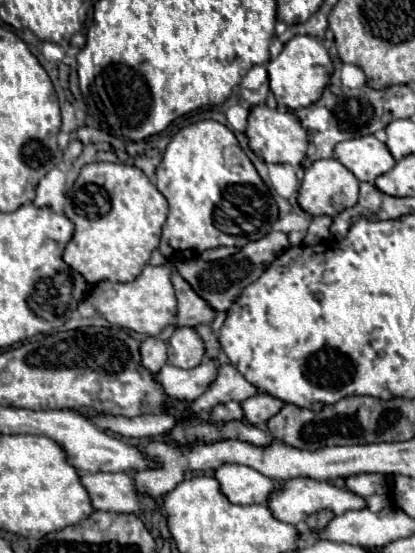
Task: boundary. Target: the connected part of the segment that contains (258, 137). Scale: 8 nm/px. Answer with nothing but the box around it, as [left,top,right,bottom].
[246,105,308,167]

